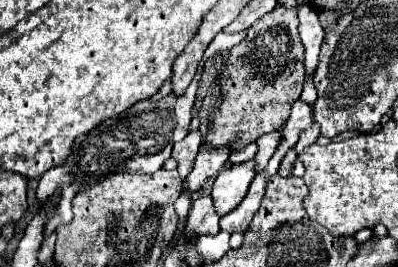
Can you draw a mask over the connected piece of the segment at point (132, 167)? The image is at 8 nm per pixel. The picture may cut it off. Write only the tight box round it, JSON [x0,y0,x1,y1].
[36,31,247,237]

